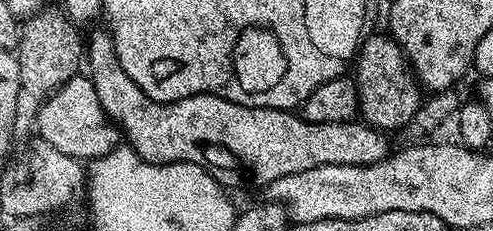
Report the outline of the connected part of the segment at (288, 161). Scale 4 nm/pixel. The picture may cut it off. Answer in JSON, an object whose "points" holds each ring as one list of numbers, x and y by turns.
{"points":[[101,29,93,36,88,36,87,39,87,74,89,80,95,85,95,93,99,97,99,105,103,105,103,109,107,113,107,117,117,124,120,134,125,139,128,146,141,159,146,159,148,163,172,163,180,165,183,163,194,163,203,169,207,169,207,173,211,173,211,177,215,177,217,182,224,185,226,188,232,189,240,183,250,183,253,187,268,188,271,181,275,181,279,177,287,177,291,173,303,173,303,169,315,169,319,165,371,165,375,161,385,158,390,154,391,146,389,147,390,136,386,132,377,130,376,127,369,126,364,121,354,121,351,123,312,123,306,119,302,119,300,114,294,113,292,110,280,111,279,109,271,109,270,107,244,107,238,103,227,101,218,95,192,95,186,99,180,99,174,103,160,103,151,97,147,97,139,89,139,85,135,85,135,81,131,81,131,77,127,77,127,73,123,69,123,65,119,65,119,57,115,53,115,45,113,44,113,36,108,30]]}

